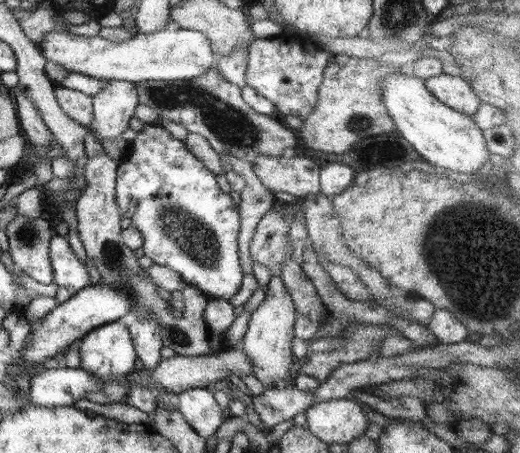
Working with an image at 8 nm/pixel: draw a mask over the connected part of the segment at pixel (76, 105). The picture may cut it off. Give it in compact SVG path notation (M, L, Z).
M60 86L55 88L54 96L64 113L75 122L78 122L78 125L86 128L92 125L92 121L94 121L93 97L79 90Z

